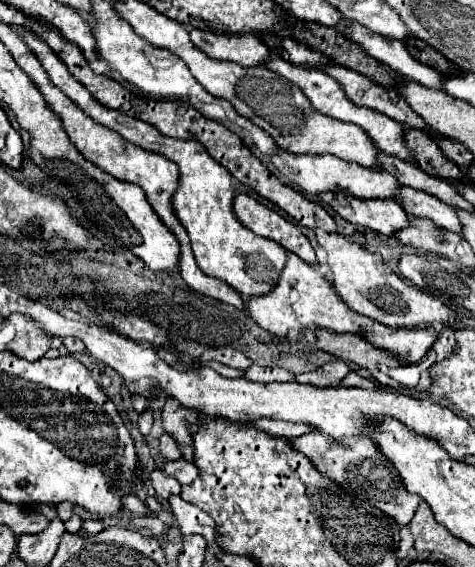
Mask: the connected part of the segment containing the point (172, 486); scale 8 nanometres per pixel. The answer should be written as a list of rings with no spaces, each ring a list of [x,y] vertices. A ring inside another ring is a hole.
[[[153,469],[151,475],[149,475],[149,479],[151,479],[151,485],[153,485],[153,489],[157,491],[157,495],[159,495],[161,499],[167,499],[169,495],[181,491],[181,485],[179,485],[175,479],[163,475],[161,469]]]

